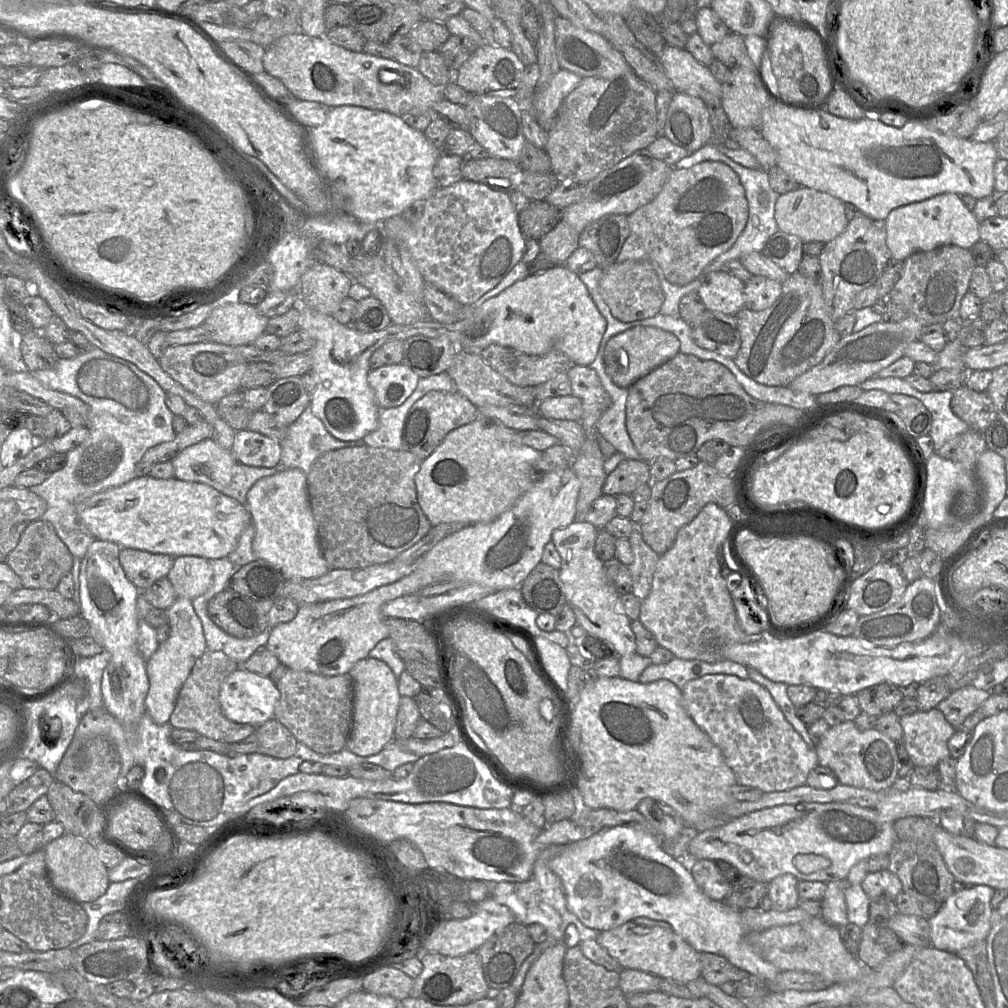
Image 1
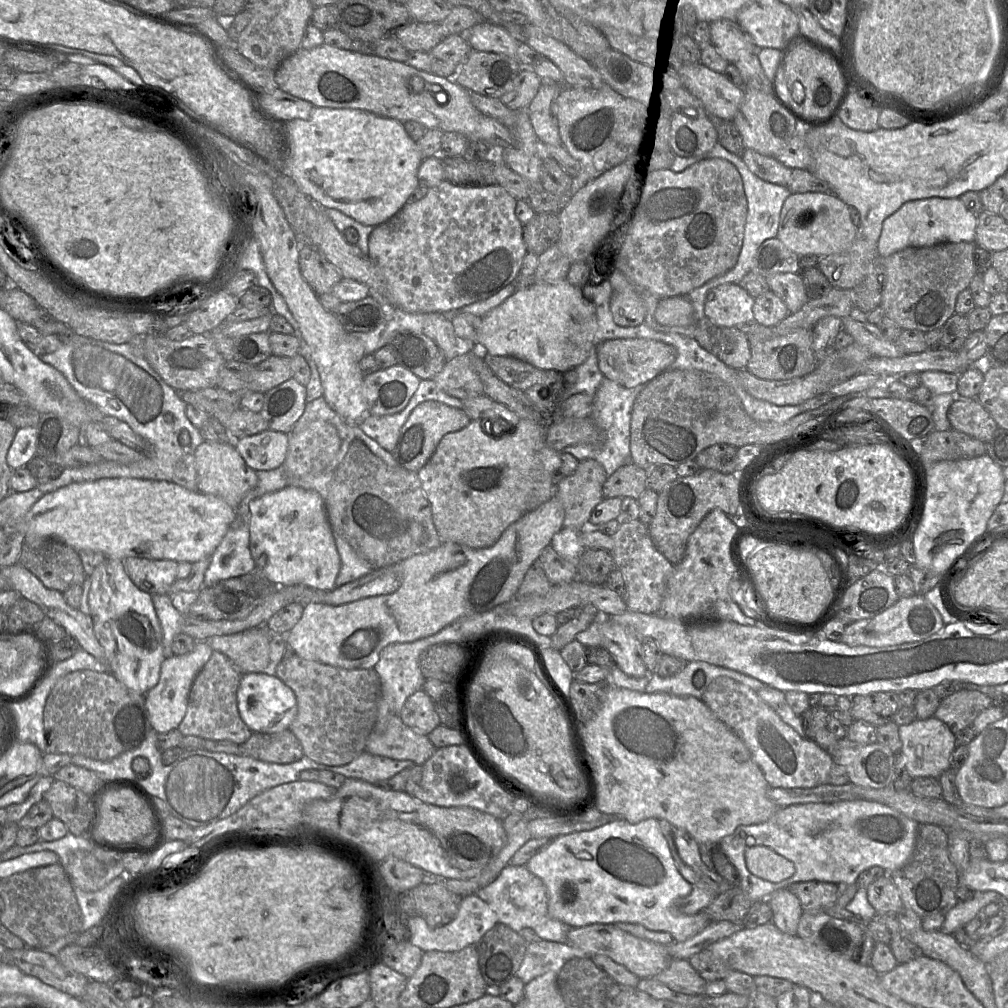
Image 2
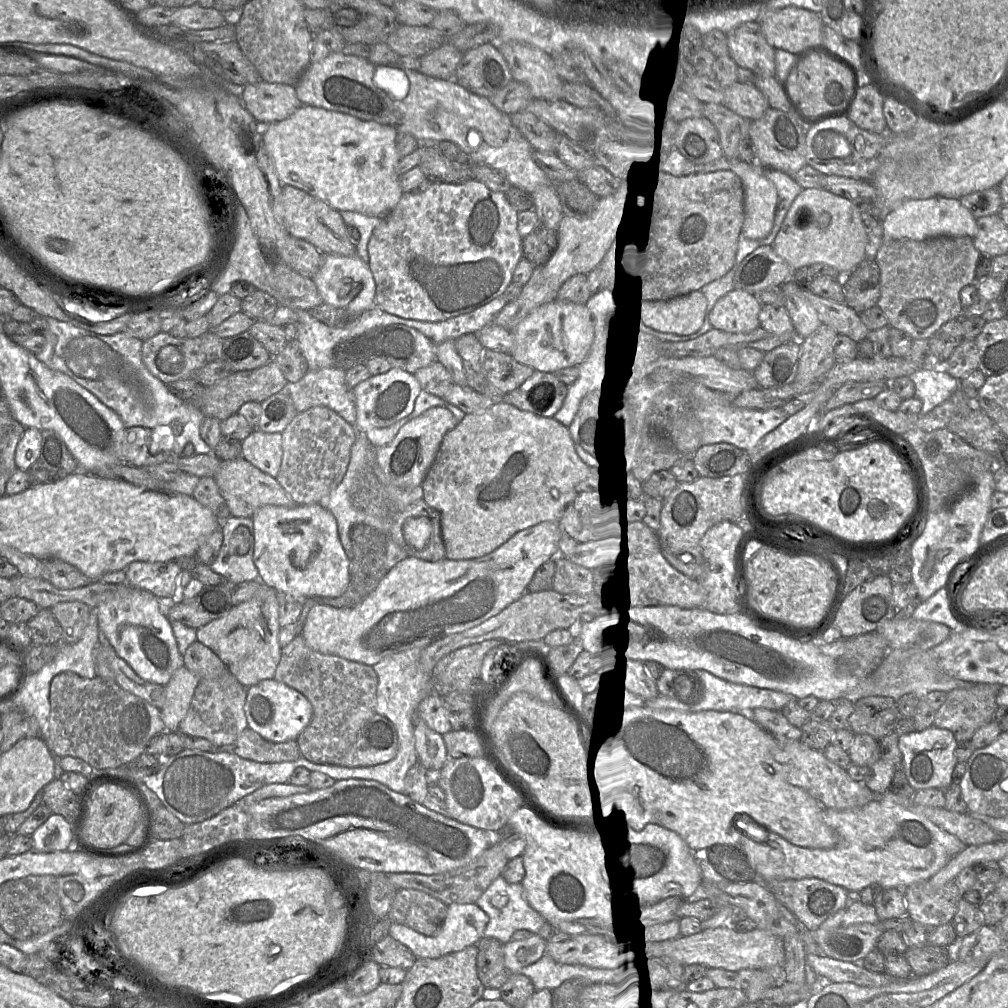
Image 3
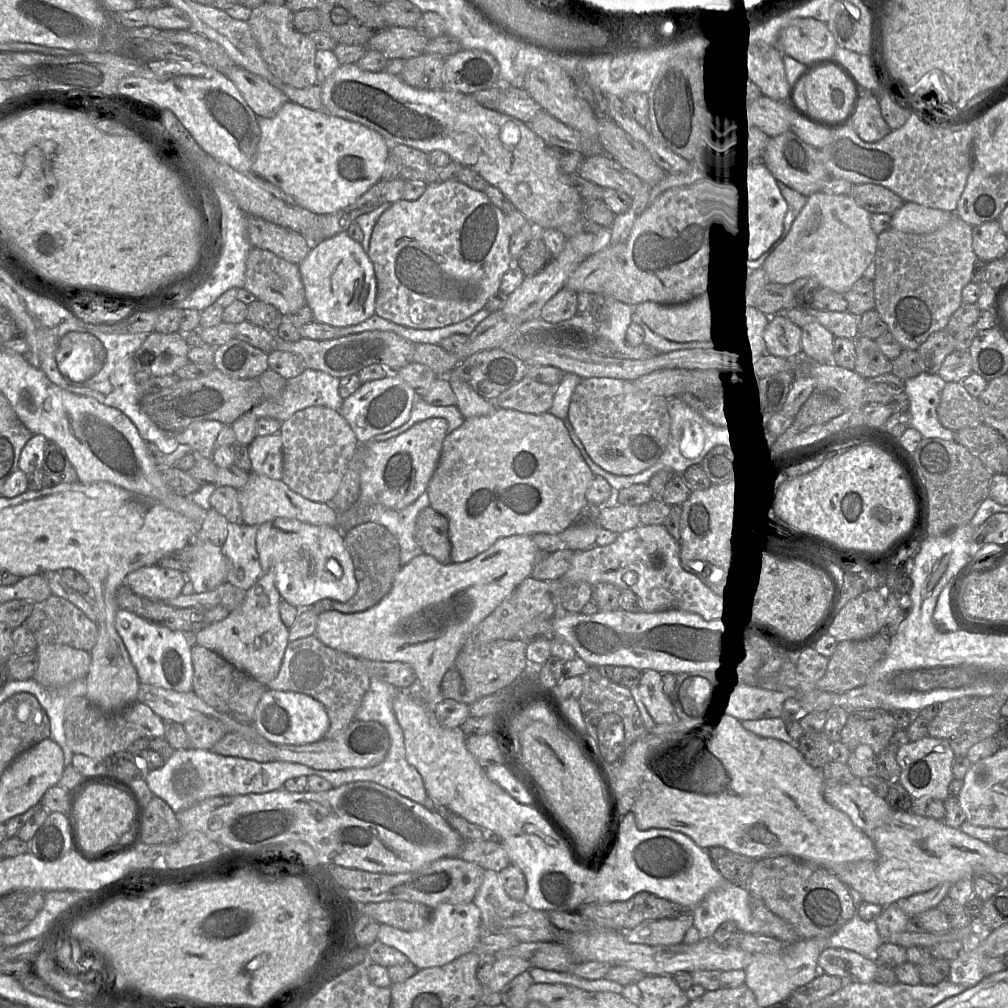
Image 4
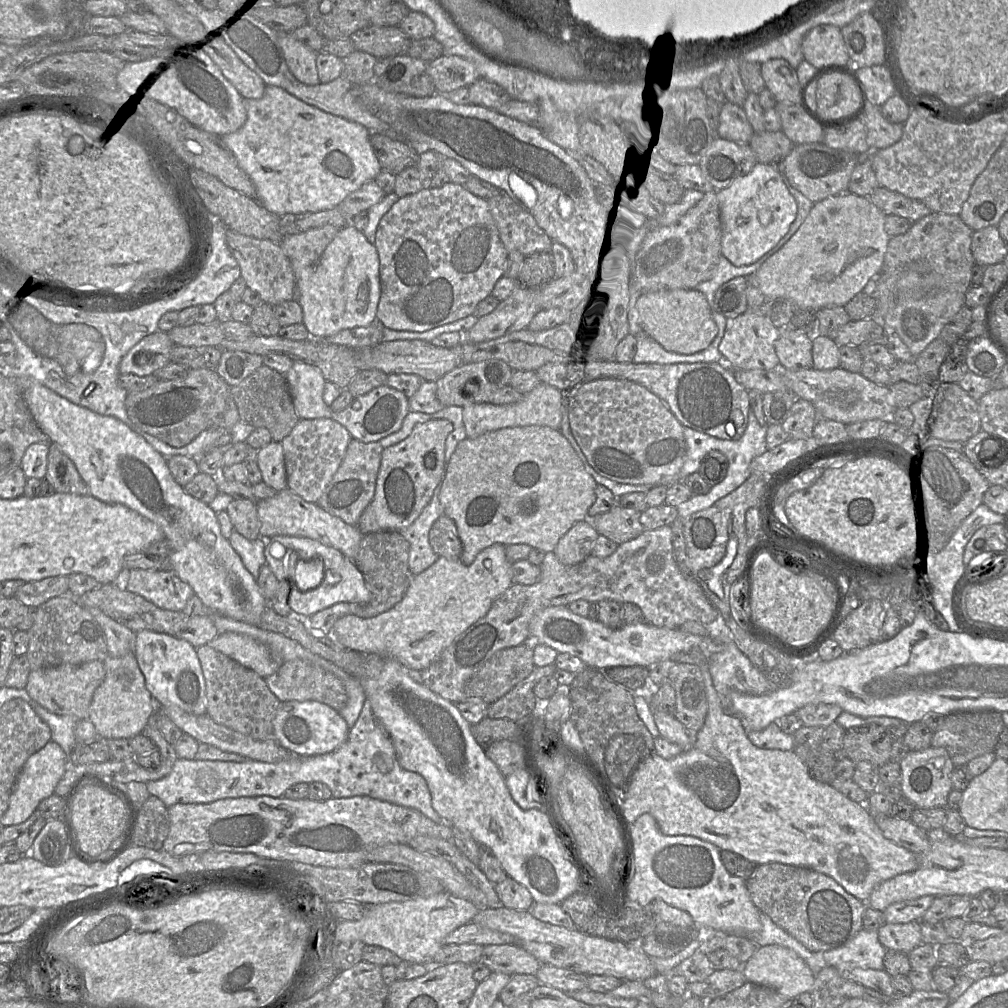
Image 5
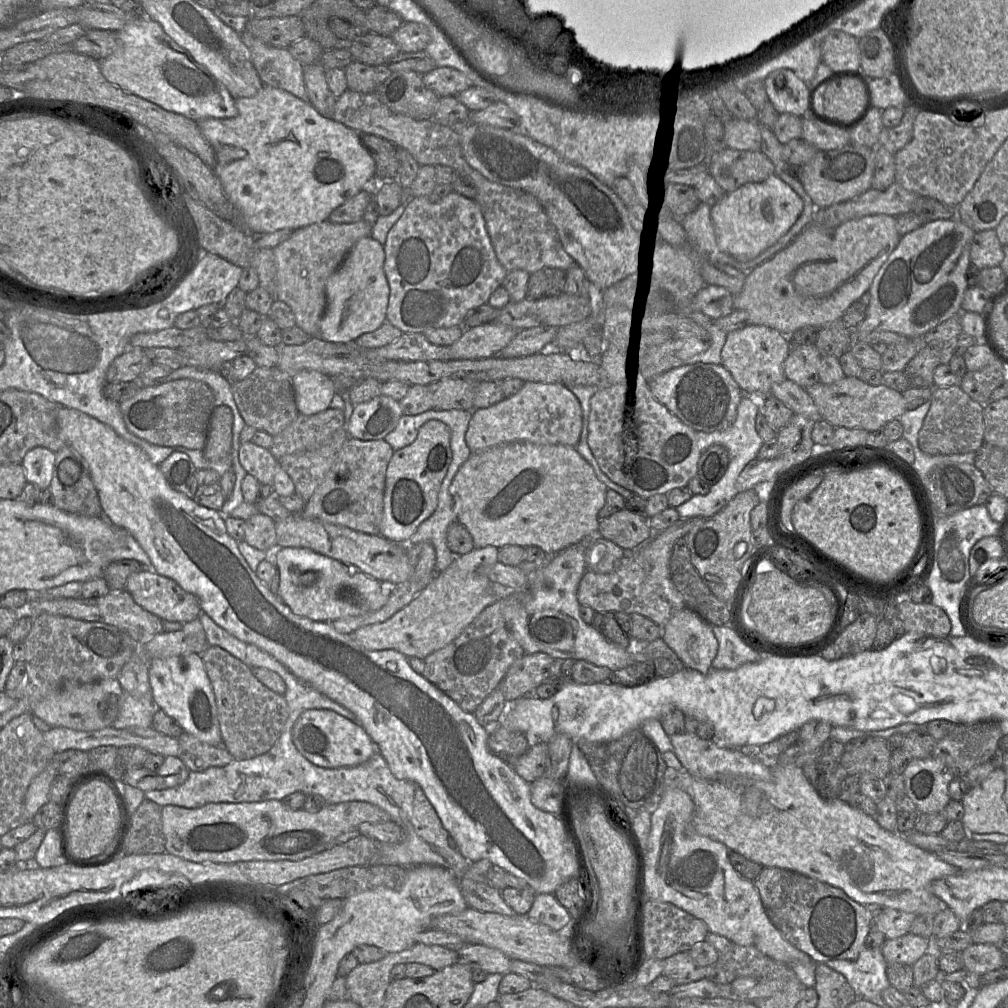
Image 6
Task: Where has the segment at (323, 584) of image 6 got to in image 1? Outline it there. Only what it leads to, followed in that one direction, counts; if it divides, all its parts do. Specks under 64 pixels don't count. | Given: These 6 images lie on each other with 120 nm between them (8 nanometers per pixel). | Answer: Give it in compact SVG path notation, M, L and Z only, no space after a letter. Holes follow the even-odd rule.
M282 469L260 478L246 498L247 510L255 527L252 548L257 560L274 565L286 580L318 578L329 571L310 505L307 475L301 469Z

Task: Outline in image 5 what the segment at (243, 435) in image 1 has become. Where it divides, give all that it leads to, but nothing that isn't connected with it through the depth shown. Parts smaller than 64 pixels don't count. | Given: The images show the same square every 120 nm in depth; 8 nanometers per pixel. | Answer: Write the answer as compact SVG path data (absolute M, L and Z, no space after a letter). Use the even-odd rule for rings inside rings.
M272 440L257 450L256 461L262 474L262 481L275 491L287 489L287 474L282 443Z

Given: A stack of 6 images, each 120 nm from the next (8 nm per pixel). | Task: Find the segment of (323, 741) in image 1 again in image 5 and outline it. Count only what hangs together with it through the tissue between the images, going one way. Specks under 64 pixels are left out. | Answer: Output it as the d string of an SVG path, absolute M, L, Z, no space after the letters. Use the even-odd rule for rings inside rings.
M290 660L283 662L278 671L264 678L270 691L281 701L318 701L336 711L343 709L348 695L343 682L333 673L326 672L311 663Z

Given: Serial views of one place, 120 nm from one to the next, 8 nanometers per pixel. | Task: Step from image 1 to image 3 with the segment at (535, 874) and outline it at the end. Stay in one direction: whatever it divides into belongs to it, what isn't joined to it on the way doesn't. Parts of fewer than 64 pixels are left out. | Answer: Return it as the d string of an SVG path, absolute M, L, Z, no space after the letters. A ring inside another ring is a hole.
M502 875L498 876L492 882L477 900L476 904L482 908L490 918L485 928L484 936L496 938L503 944L511 941L514 932L520 929L528 930L531 934L539 933L542 937L546 938L547 941L552 933L554 933L553 929L546 923L541 914L528 903L523 885L521 883L509 883ZM496 893L506 894L508 897L507 904L502 908L496 908L491 903L491 898Z

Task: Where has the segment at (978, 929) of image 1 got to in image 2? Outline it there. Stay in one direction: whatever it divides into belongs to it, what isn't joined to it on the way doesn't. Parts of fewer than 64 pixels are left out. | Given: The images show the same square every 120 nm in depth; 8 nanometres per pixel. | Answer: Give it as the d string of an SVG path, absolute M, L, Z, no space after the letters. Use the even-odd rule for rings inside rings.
M994 891L975 892L967 901L959 901L950 911L945 914L944 923L940 931L944 934L953 935L960 927L982 916L982 911L991 902L1000 902L1002 897Z

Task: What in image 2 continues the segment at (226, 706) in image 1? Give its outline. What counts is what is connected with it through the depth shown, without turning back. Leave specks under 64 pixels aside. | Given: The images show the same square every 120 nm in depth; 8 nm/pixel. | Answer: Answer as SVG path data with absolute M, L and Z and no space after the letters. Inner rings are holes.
M270 662L270 670L266 672L253 672L253 673L244 673L242 674L240 684L237 690L237 705L238 705L238 710L241 719L245 722L245 724L250 728L252 732L259 732L259 733L277 733L280 731L283 731L285 729L289 729L291 723L293 722L294 718L297 715L298 707L297 707L297 700L295 693L293 690L287 686L280 678L278 678L274 674L275 668L271 667L271 662Z

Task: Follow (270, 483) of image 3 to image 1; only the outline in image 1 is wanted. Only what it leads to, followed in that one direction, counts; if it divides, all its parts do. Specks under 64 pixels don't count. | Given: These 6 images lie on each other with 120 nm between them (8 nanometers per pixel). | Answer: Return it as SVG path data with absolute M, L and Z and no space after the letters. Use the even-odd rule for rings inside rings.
M208 438L185 448L171 462L175 478L204 483L221 492L230 483L232 469L238 461L232 451Z

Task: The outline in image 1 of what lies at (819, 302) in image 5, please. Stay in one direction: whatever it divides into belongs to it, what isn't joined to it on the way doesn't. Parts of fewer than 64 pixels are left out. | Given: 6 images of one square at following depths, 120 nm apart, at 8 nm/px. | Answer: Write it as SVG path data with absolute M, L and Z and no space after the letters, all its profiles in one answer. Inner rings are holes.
M805 186L779 195L775 205L775 220L780 231L796 235L804 243L817 241L824 244L839 236L849 222L842 200Z

